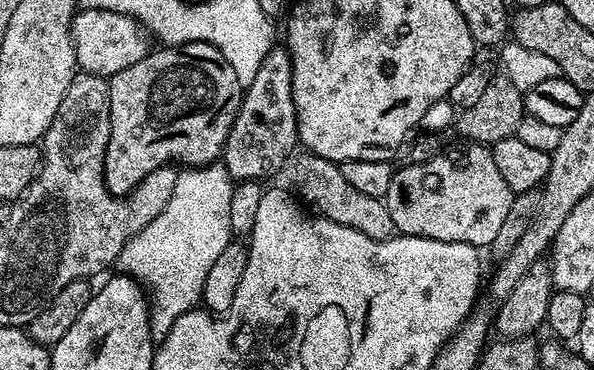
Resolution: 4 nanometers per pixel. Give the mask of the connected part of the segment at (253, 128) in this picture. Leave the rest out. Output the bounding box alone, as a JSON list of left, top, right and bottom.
[223,48,298,183]

